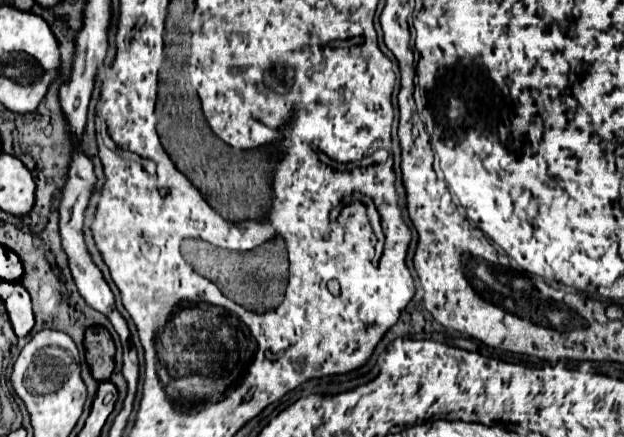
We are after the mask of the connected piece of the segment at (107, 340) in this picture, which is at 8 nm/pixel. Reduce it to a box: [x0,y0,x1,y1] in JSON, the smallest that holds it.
[85,326,115,382]

